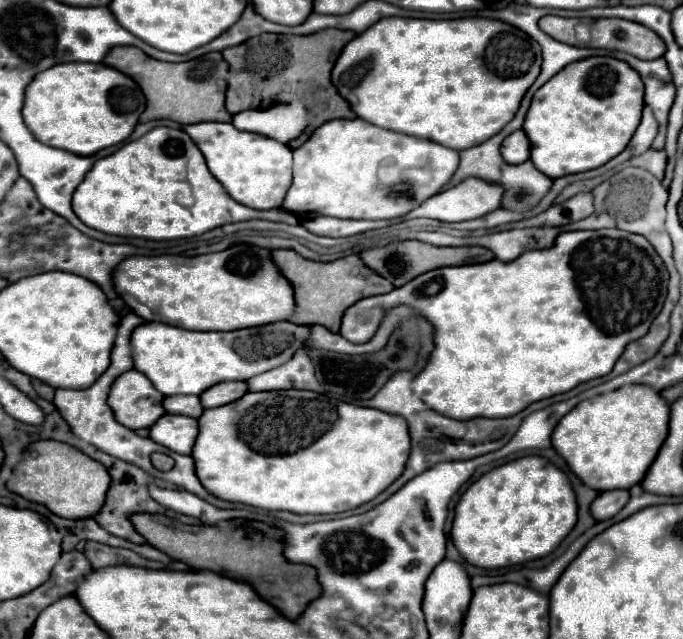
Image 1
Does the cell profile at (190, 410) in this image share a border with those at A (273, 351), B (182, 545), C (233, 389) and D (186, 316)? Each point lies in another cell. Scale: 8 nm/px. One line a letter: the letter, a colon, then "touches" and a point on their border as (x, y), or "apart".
A: touches (181, 394)
B: apart
C: touches (200, 402)
D: apart

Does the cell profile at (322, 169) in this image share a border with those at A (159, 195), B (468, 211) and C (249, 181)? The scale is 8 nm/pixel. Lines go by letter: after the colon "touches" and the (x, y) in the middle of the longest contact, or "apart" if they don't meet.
A: touches (292, 212)
B: touches (427, 199)
C: touches (285, 195)

